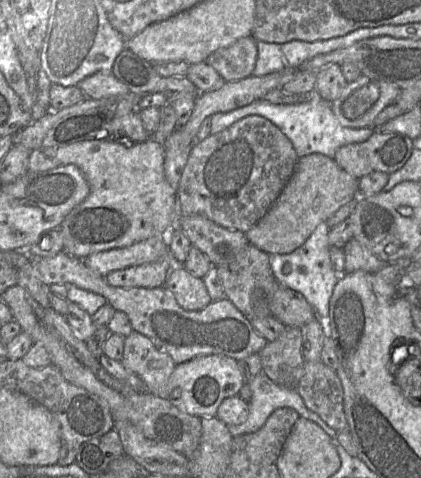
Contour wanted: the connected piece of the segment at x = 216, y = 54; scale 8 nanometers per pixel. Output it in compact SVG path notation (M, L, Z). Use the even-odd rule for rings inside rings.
M244 36L232 45L210 53L204 63L212 67L225 82L252 75L257 59L256 41Z

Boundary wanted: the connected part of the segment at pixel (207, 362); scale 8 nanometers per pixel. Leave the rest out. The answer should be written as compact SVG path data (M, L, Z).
M223 355L196 357L175 366L166 388L165 399L180 411L198 417L216 417L218 407L229 397L236 396L244 384L237 360Z

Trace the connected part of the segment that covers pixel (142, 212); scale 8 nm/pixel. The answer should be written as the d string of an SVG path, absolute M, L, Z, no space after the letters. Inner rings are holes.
M152 138L133 144L115 139L93 139L60 146L55 152L61 165L73 164L80 169L90 188L88 196L71 210L59 227L65 253L83 260L94 253L127 247L150 237L167 238L176 213L177 191L165 177L162 144Z

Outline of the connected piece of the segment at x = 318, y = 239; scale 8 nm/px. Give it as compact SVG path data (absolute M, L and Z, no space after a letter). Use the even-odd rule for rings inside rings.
M327 220L321 222L299 248L287 254L269 254L271 269L280 285L301 293L313 306L322 321L329 317L329 302L340 274L337 274L329 255L330 228Z

